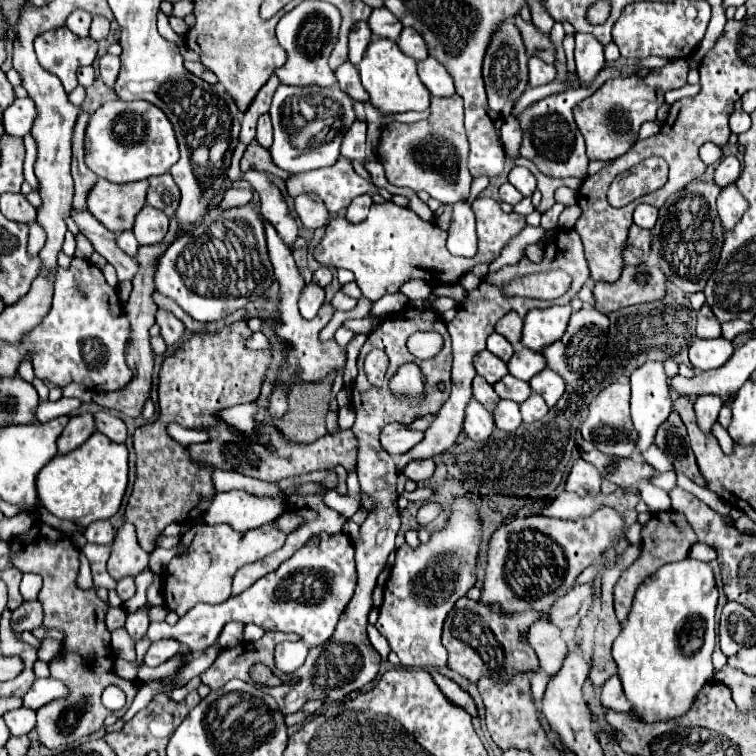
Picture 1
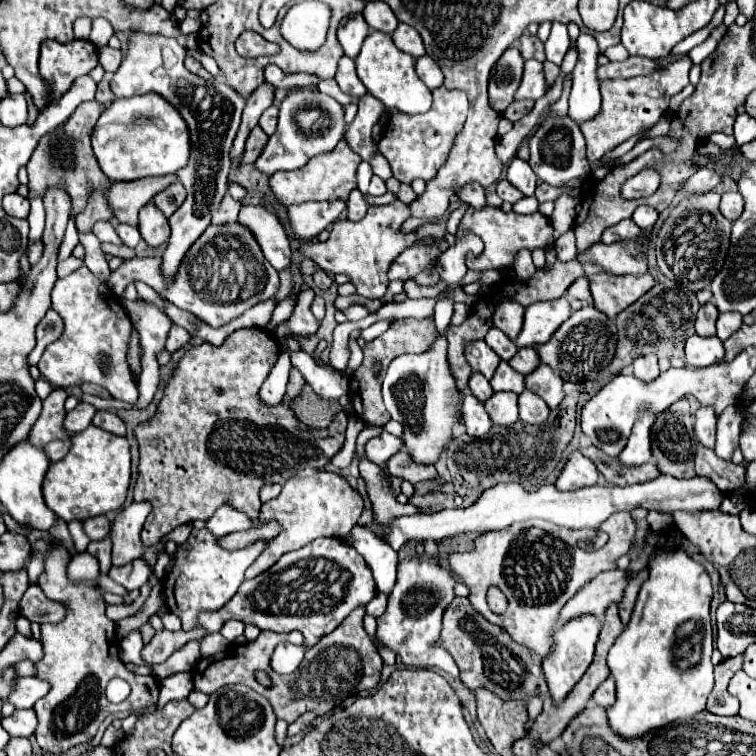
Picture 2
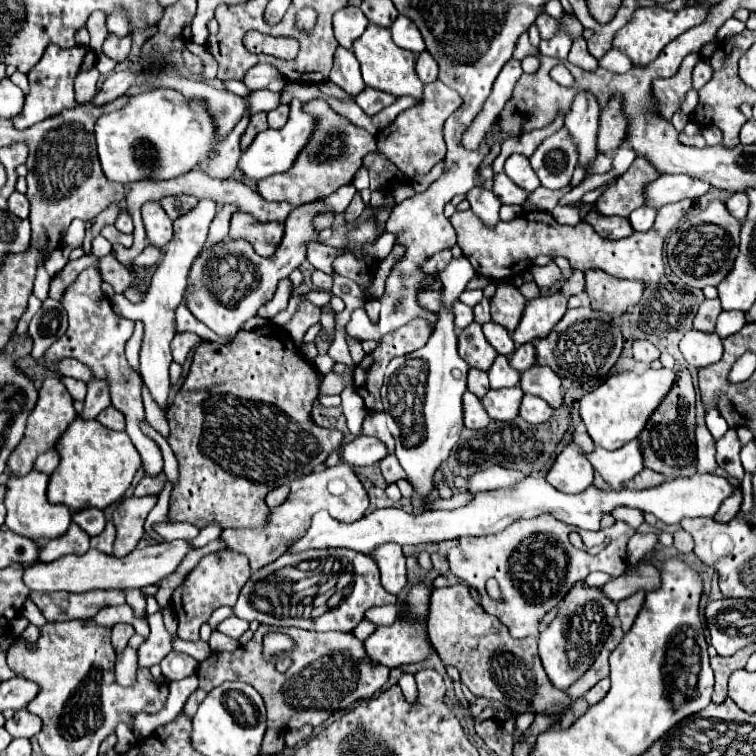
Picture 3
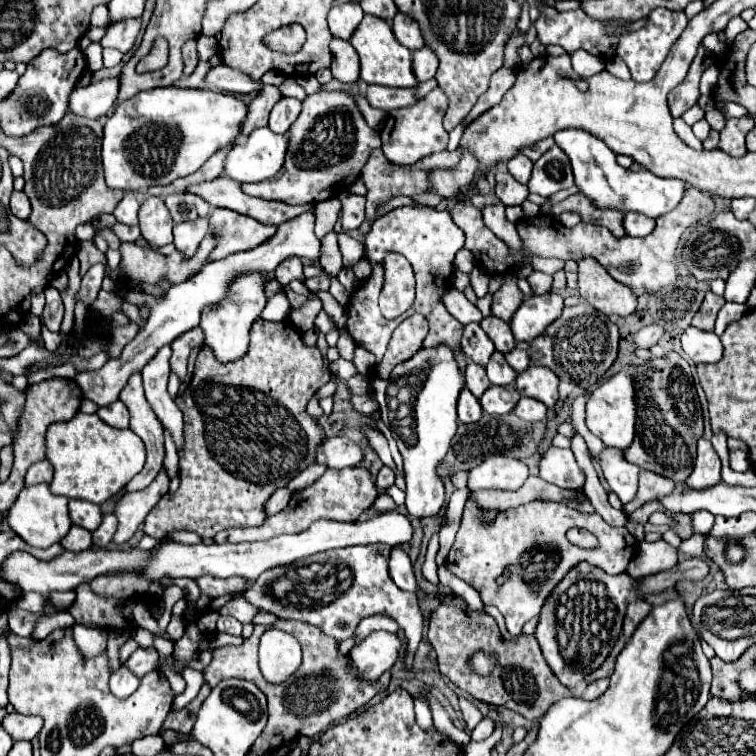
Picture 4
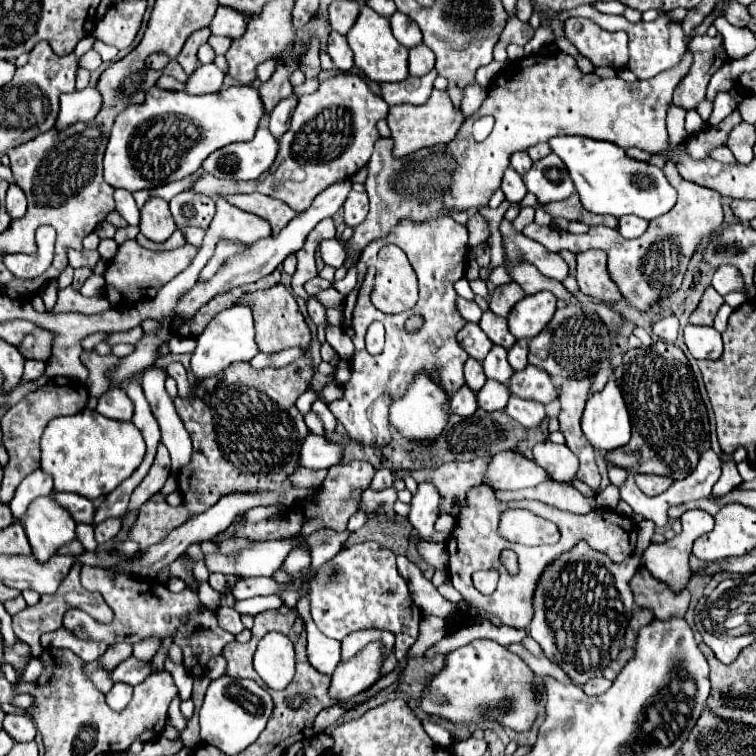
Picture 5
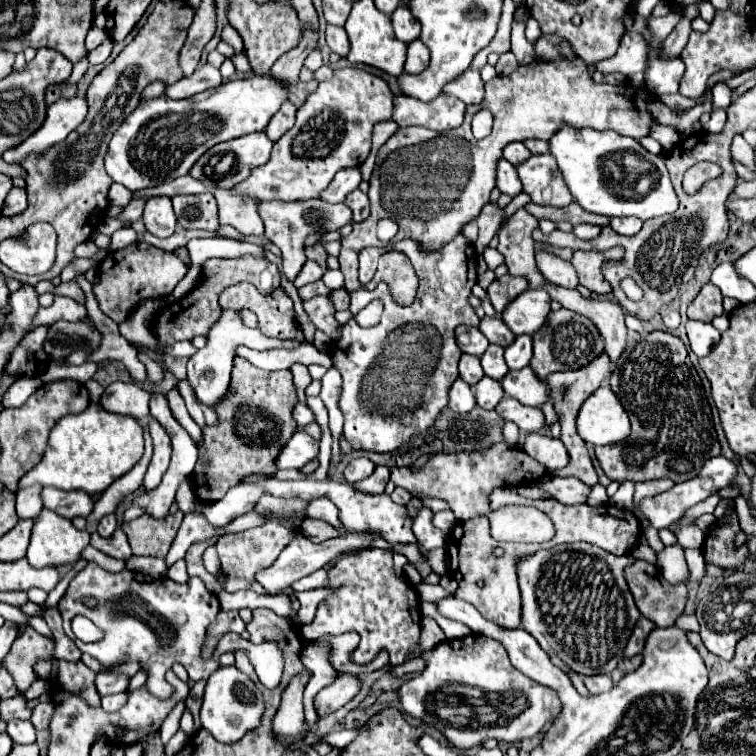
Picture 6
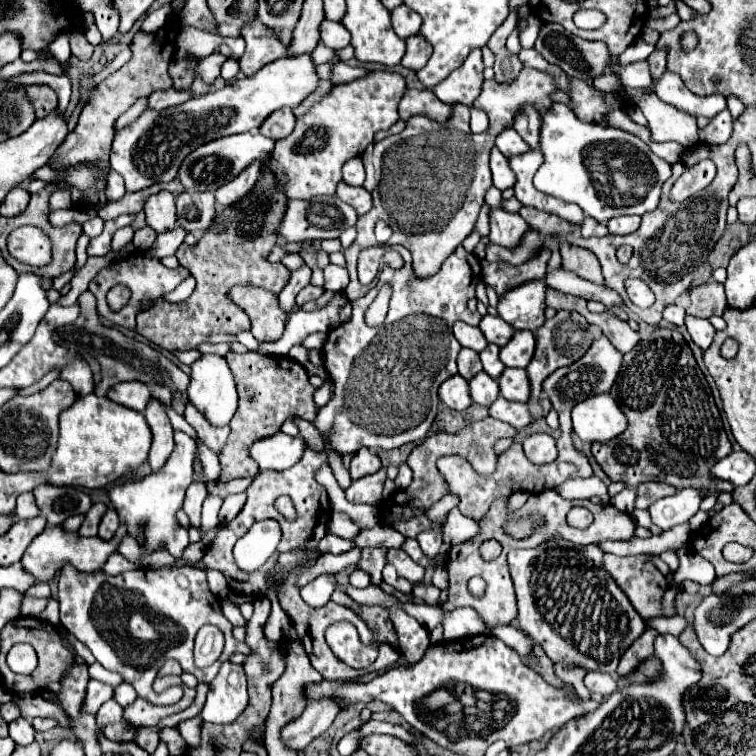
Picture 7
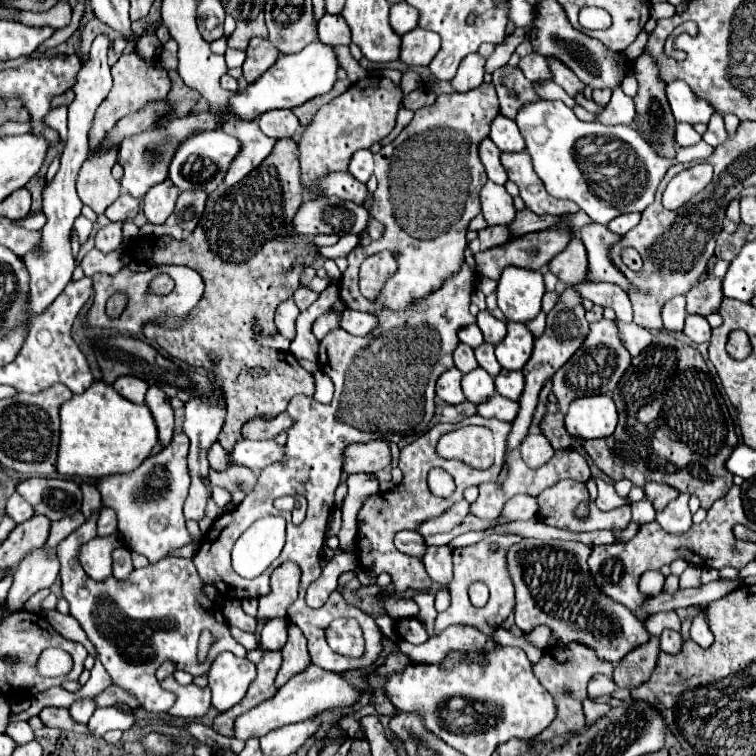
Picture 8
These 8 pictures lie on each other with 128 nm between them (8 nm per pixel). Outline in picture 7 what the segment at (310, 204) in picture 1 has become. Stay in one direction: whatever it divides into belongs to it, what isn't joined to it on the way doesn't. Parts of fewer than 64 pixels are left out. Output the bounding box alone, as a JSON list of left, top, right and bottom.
[186,332,326,426]

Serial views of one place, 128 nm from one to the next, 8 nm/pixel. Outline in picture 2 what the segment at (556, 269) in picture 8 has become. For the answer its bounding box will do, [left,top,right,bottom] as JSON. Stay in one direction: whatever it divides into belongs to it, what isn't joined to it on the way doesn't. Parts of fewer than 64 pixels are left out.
[588,272,654,318]

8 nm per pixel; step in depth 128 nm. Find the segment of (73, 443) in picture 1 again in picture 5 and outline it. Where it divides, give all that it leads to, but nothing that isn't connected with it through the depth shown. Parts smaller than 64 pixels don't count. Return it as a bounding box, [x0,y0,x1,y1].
[10,468,52,518]

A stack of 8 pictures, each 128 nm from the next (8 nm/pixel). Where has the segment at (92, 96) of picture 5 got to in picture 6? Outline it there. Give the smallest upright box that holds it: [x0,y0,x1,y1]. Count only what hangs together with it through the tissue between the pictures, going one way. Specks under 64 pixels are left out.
[2,98,88,162]

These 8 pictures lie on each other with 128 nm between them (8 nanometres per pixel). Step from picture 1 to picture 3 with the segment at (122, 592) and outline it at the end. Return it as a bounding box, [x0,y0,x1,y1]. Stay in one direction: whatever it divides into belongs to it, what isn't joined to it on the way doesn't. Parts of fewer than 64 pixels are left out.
[24,540,190,592]

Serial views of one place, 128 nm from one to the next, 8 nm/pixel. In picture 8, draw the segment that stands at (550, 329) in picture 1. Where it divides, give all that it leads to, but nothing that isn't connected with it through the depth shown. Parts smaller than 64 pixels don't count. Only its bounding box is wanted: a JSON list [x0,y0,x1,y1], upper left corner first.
[498,268,544,322]

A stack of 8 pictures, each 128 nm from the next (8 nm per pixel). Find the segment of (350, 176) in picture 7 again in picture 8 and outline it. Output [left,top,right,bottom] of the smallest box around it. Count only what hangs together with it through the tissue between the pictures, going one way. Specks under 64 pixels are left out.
[348,150,374,184]

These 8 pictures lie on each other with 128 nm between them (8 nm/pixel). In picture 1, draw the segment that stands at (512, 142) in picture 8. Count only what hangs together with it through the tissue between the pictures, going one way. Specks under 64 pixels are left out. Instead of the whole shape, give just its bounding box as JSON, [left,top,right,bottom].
[508,166,536,196]

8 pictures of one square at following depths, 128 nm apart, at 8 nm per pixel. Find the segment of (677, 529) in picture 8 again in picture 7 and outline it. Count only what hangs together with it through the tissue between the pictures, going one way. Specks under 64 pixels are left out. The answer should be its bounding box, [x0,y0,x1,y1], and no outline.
[648,488,704,530]

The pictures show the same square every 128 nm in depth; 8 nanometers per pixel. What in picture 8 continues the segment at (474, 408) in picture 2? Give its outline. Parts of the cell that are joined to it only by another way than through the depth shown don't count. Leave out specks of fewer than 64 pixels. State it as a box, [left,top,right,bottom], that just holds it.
[436,368,466,406]

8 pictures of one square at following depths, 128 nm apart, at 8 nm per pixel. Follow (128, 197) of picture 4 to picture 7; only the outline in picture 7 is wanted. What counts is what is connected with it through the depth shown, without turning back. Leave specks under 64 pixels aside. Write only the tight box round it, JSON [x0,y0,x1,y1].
[106,172,126,200]

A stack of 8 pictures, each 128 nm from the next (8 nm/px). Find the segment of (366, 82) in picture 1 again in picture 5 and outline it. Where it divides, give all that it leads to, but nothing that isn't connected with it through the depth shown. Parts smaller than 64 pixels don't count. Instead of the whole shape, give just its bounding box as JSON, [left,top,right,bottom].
[348,6,408,82]

